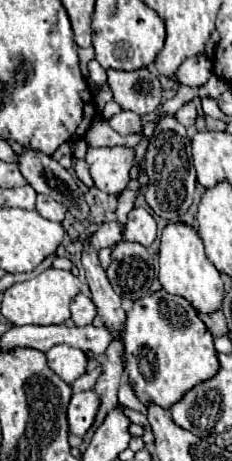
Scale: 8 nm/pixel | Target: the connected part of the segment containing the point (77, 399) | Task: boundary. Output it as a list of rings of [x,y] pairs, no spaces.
[[[79,391],[79,393],[73,393],[71,397],[71,403],[69,403],[69,409],[67,409],[67,419],[69,419],[69,431],[83,437],[93,421],[95,421],[95,415],[99,411],[99,395],[95,391]]]

